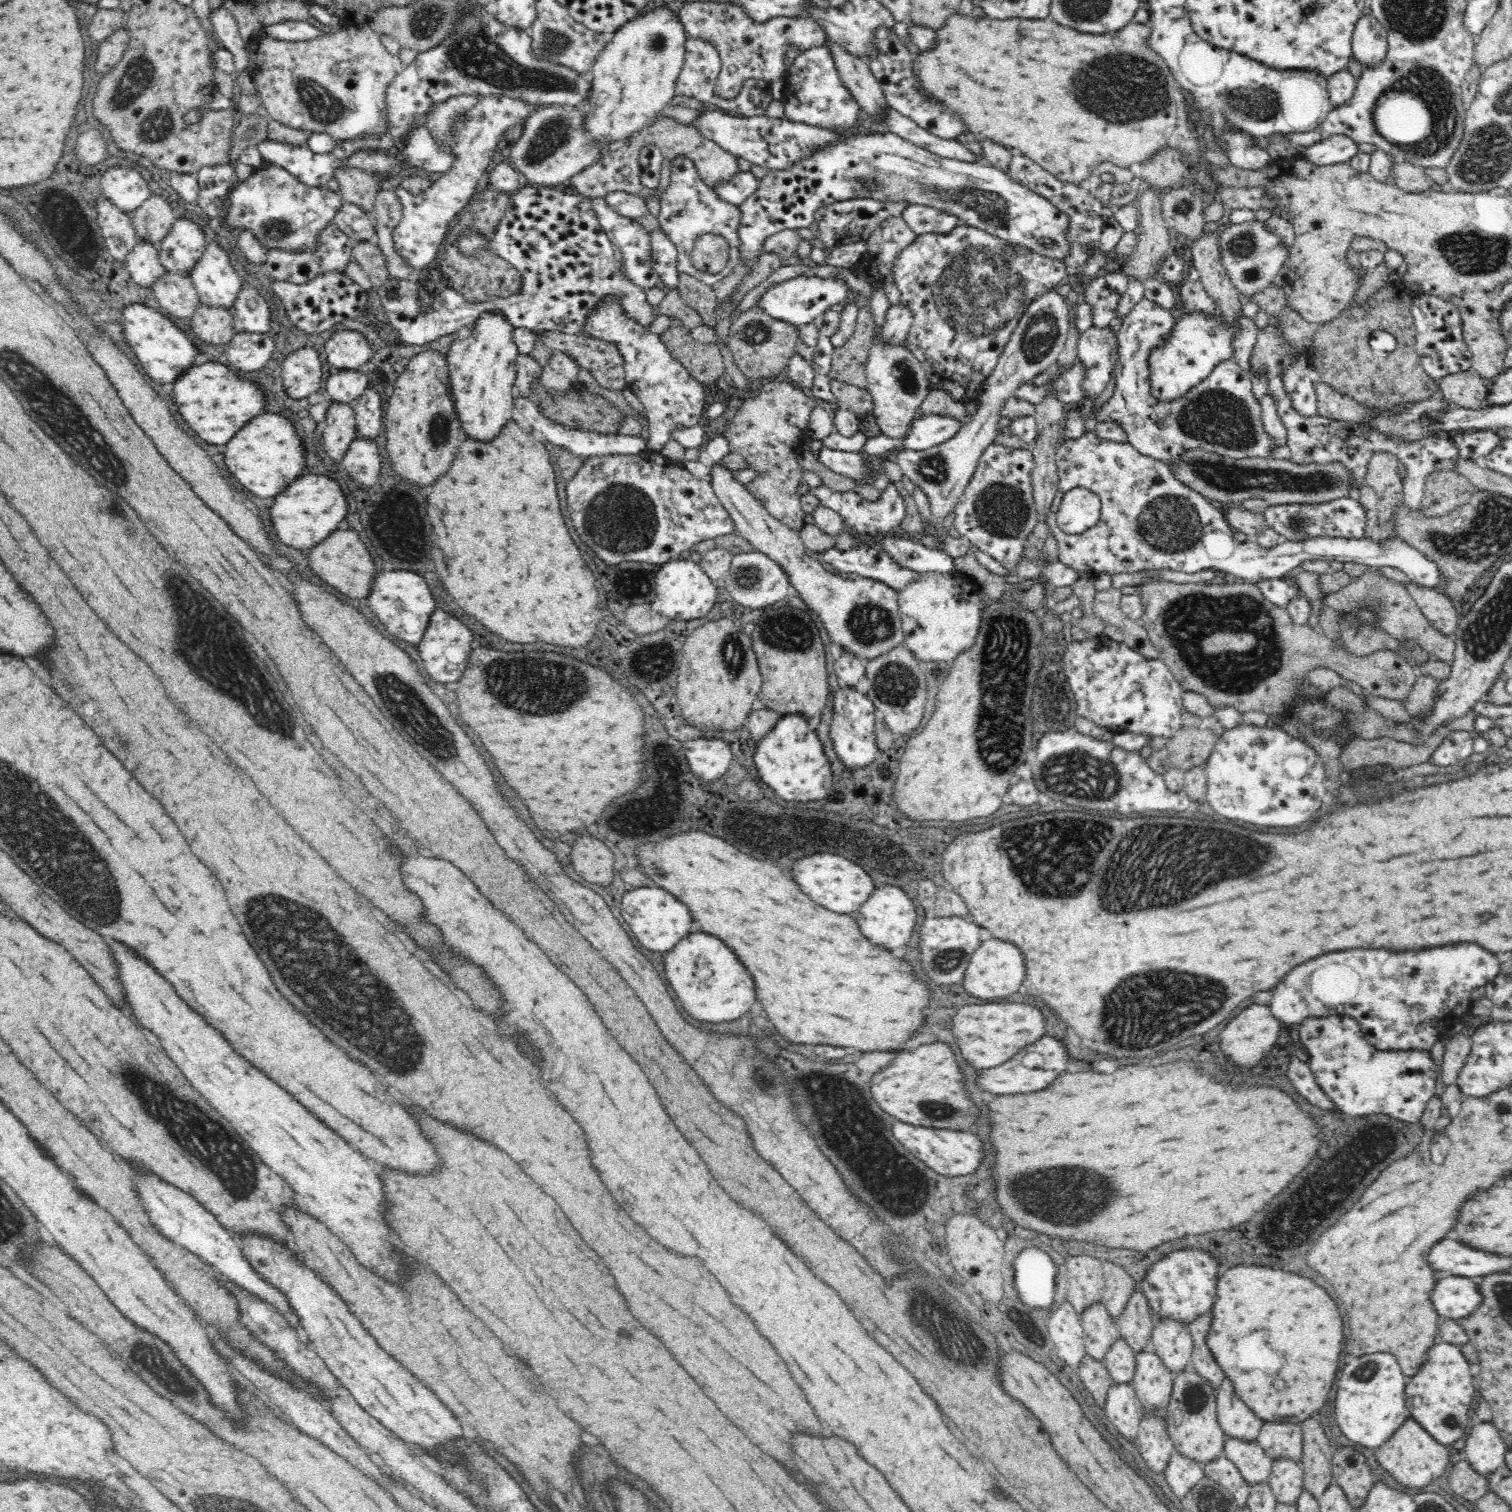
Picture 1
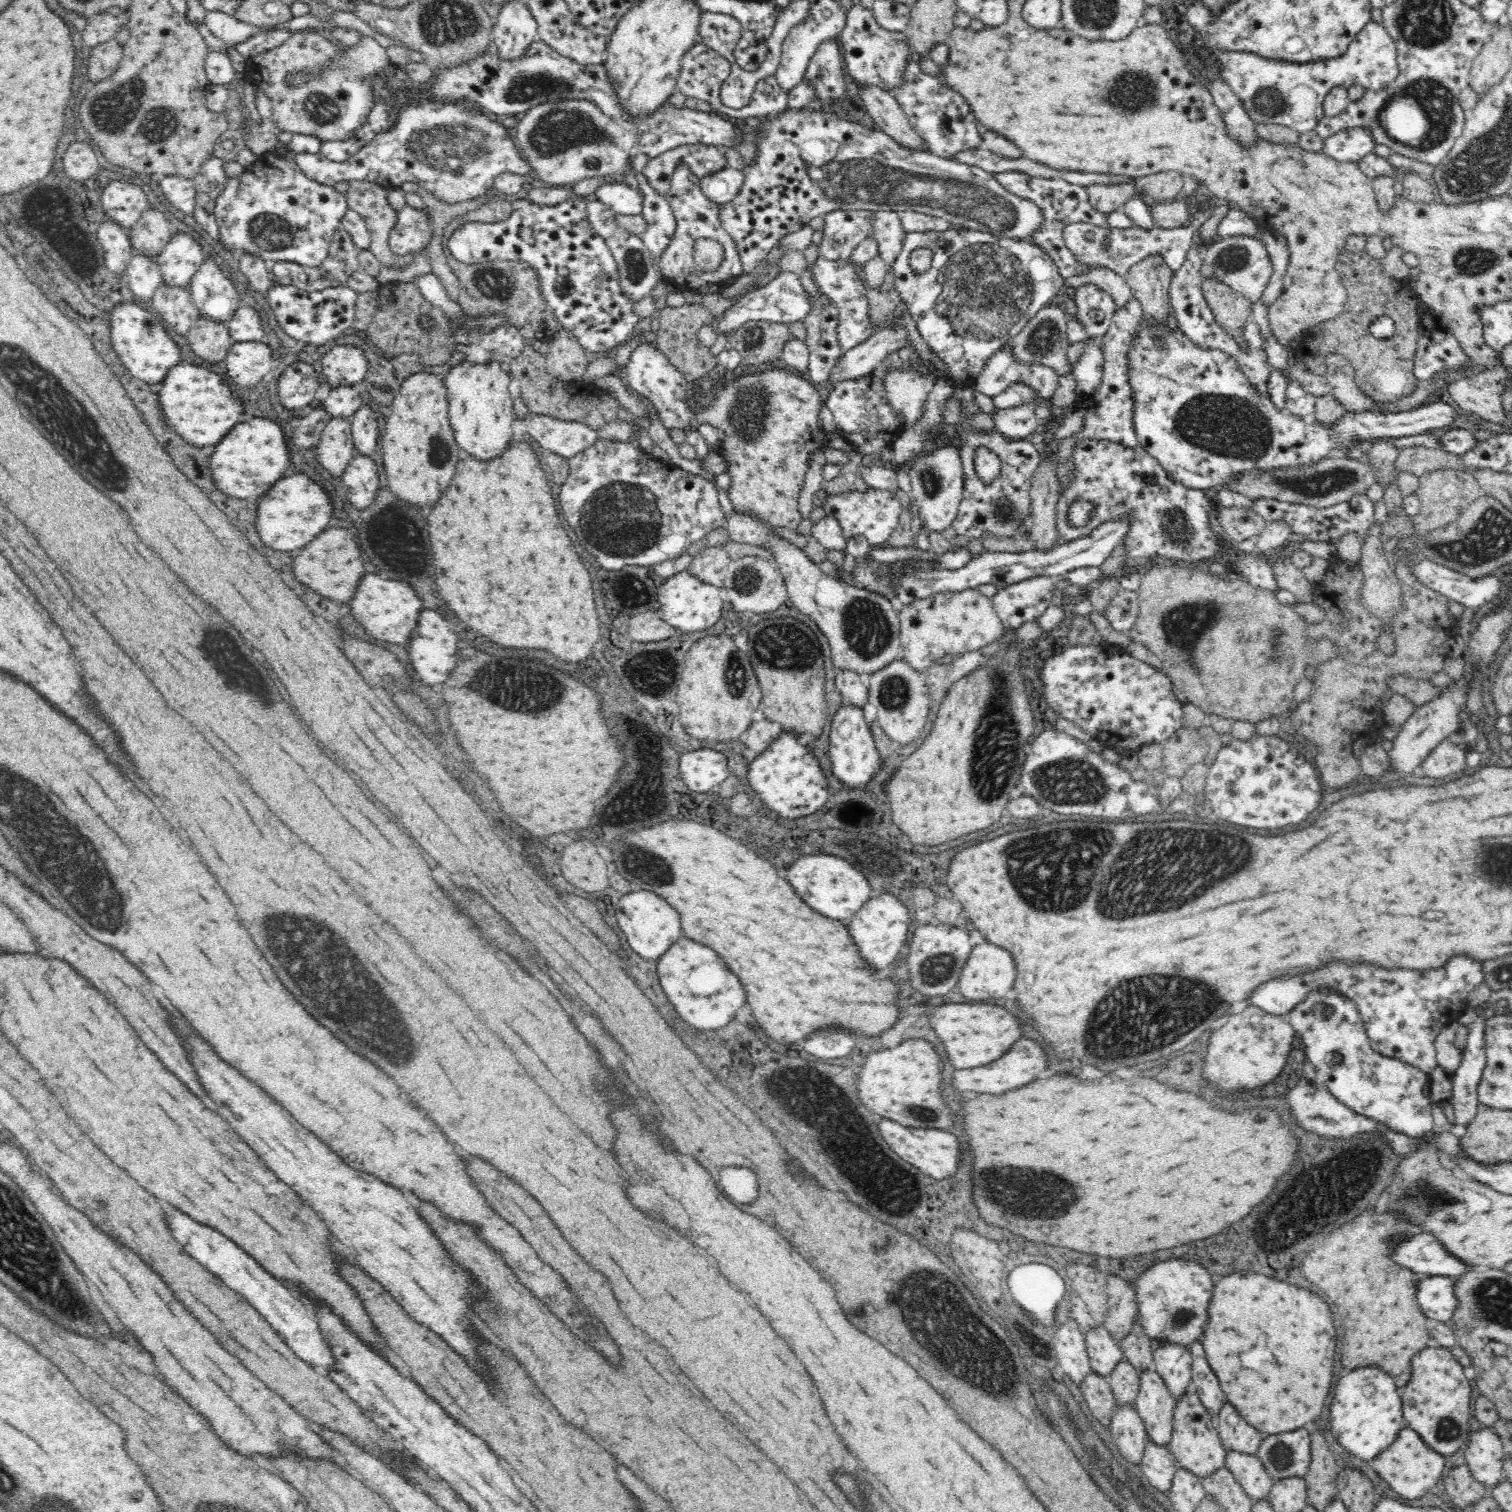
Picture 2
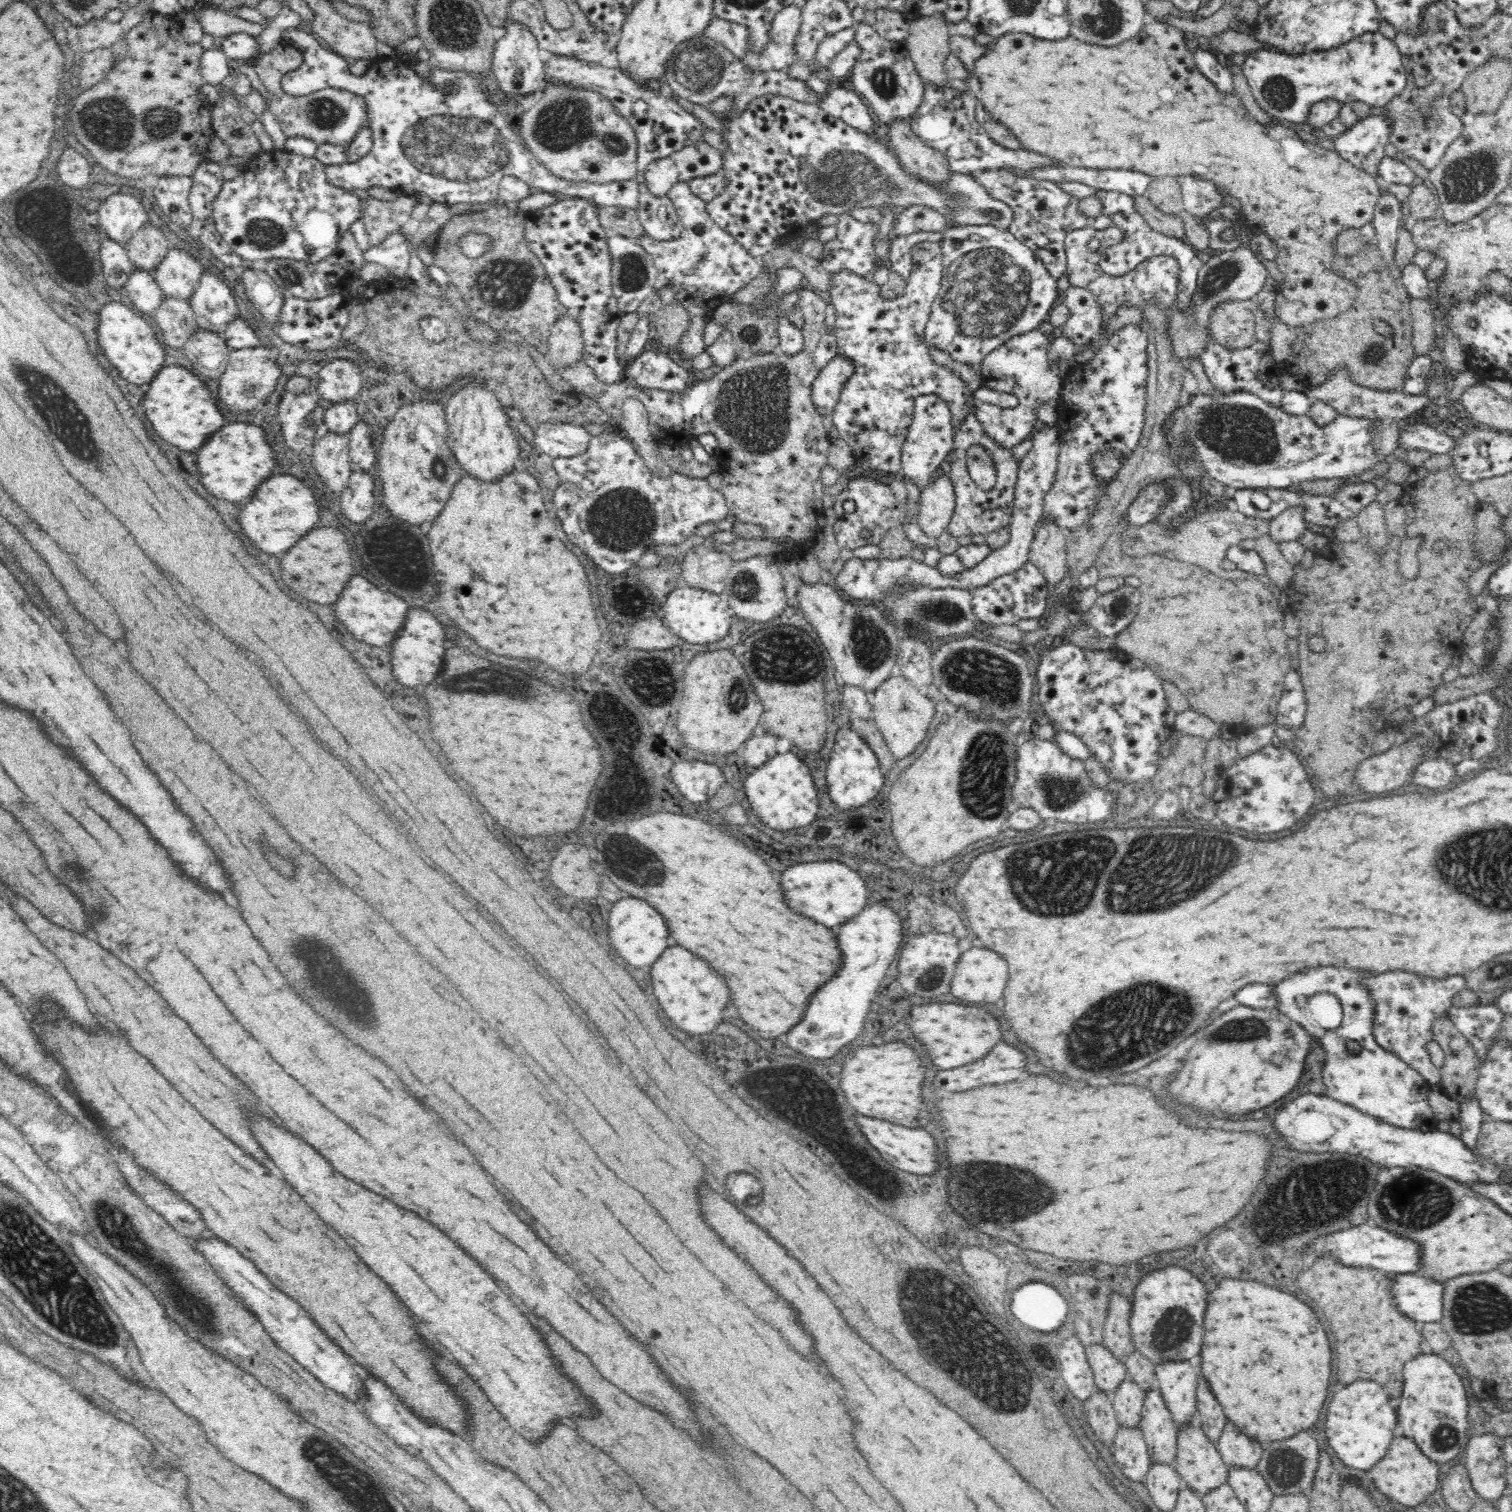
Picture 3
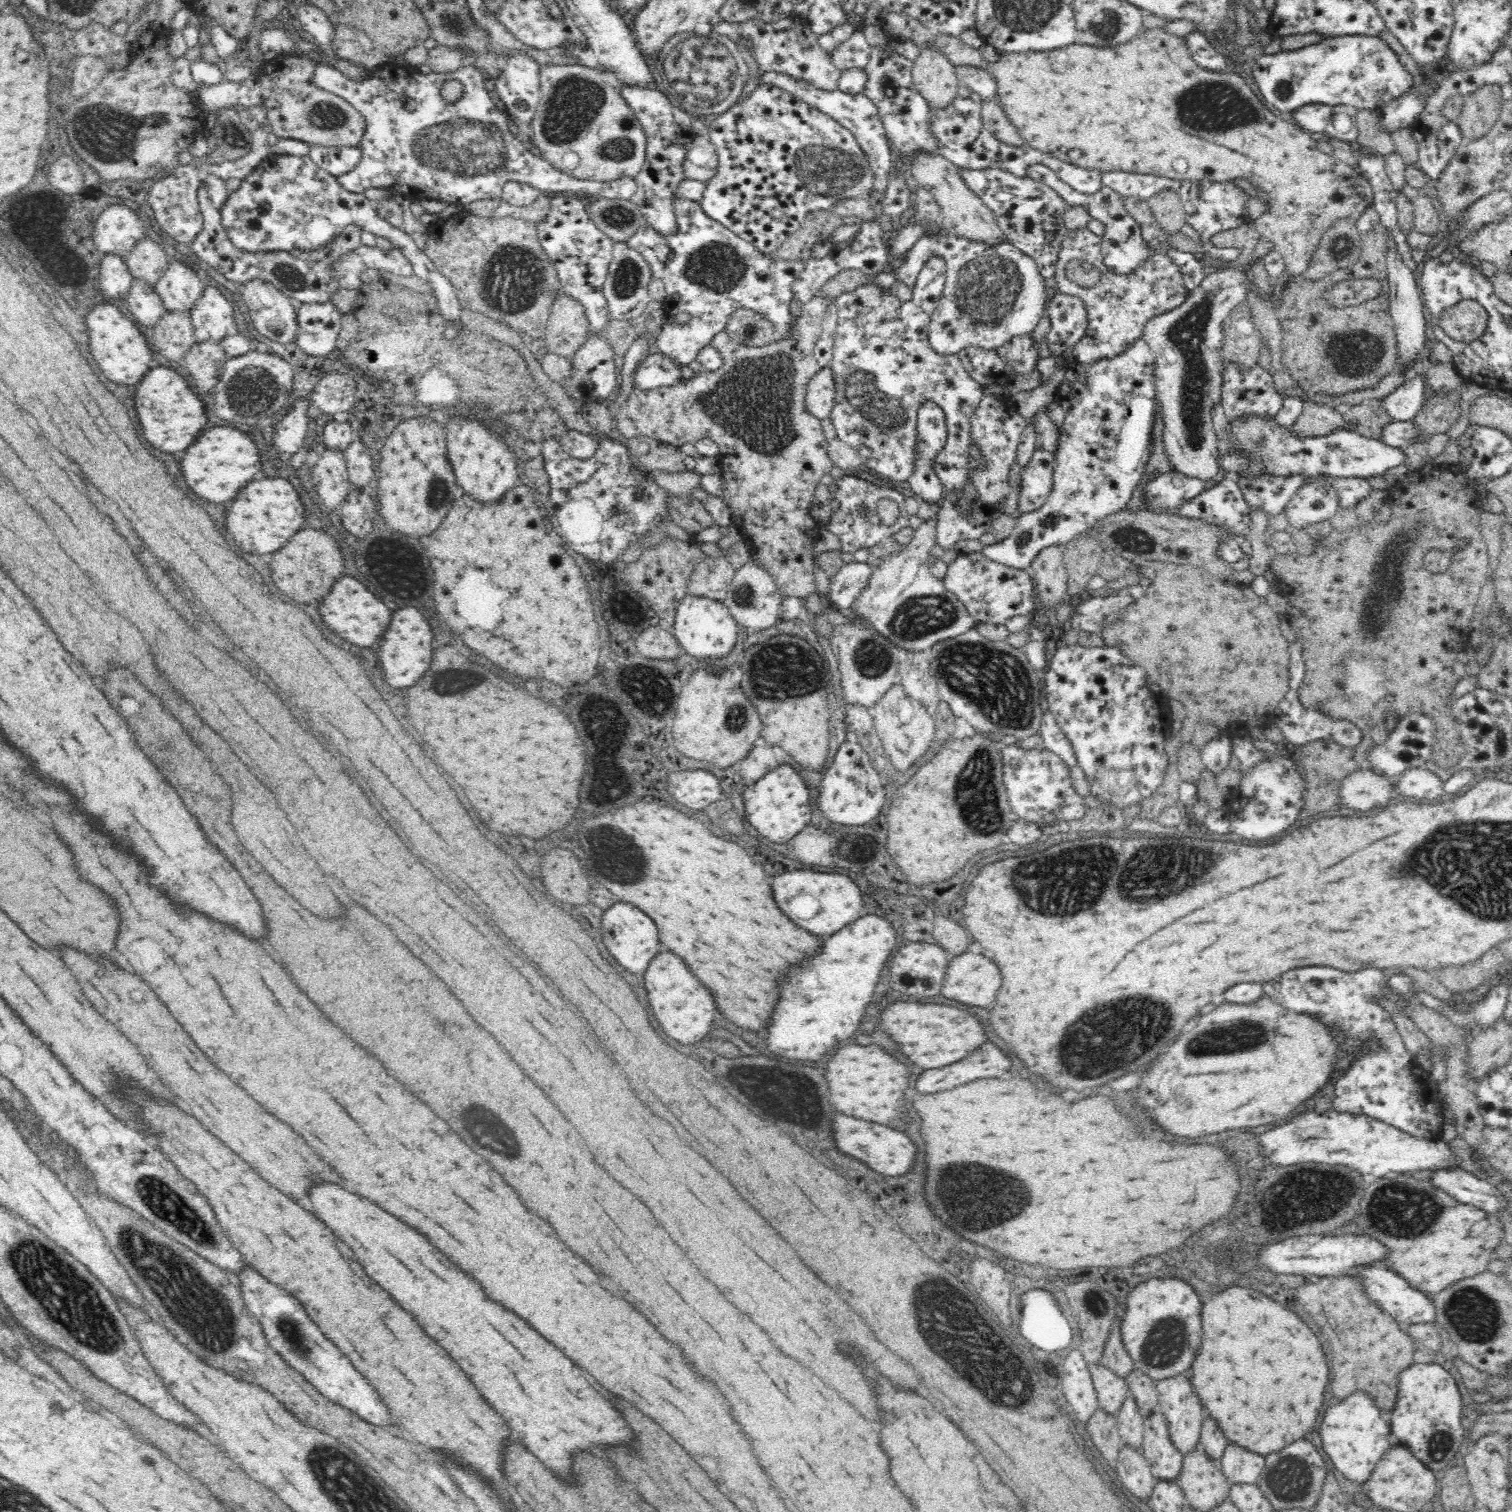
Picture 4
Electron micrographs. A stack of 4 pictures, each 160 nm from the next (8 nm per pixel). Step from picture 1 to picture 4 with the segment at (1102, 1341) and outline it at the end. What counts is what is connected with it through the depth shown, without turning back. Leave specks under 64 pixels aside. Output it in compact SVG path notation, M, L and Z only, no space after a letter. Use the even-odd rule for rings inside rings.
M1091 1364L1089 1371L1097 1394L1097 1408L1116 1416L1128 1398L1128 1384L1102 1364Z

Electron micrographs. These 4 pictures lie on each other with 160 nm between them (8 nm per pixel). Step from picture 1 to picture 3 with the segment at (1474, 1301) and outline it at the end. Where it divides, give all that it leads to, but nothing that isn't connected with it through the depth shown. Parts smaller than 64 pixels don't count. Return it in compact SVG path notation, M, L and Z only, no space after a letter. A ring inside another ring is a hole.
M1400 1274L1392 1280L1392 1296L1396 1308L1414 1322L1438 1322L1442 1318L1440 1282L1420 1278L1416 1274Z

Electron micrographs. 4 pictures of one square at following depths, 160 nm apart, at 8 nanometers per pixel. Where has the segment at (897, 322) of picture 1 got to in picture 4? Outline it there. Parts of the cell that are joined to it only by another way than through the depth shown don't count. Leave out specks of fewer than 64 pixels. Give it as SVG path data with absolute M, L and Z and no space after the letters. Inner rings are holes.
M823 367L807 384L804 398L806 412L819 418L820 421L831 418L831 410L835 404L835 390L836 385L834 385L834 377L832 377L832 369Z

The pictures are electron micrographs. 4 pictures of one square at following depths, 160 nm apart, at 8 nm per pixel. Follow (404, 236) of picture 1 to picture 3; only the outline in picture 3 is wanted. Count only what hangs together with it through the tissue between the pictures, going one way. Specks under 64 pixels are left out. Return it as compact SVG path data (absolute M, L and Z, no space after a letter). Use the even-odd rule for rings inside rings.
M398 231L389 234L384 242L371 245L368 250L362 253L362 262L366 264L372 262L380 264L387 269L389 276L405 278L408 268L410 268L410 250L408 241Z

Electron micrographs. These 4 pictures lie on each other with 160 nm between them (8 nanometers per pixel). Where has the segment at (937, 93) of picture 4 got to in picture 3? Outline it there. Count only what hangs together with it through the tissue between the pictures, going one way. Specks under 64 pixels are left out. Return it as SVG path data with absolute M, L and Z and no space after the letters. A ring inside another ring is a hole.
M934 15L931 17L918 17L911 21L908 31L908 38L905 38L904 45L908 49L910 58L914 63L916 72L926 85L932 85L936 89L950 86L951 76L945 67L945 58L950 54L948 38L953 33L950 27L946 26L944 19Z

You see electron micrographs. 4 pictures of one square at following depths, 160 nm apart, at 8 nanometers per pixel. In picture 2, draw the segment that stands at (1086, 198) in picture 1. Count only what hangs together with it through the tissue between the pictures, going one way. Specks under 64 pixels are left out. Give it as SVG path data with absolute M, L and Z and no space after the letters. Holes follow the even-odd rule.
M1004 172L1004 174L994 174L994 179L1005 189L1007 192L1030 200L1044 215L1044 222L1038 230L1034 230L1032 234L1028 234L1030 243L1040 247L1044 253L1050 255L1051 260L1056 264L1059 269L1059 274L1064 280L1077 276L1084 275L1087 272L1085 266L1081 266L1077 260L1072 256L1070 249L1066 247L1063 241L1063 230L1065 226L1072 223L1088 223L1095 224L1100 227L1110 227L1106 224L1106 214L1097 212L1089 204L1089 197L1087 196L1087 189L1070 184L1064 180L1043 180L1042 178L1033 178L1024 173Z

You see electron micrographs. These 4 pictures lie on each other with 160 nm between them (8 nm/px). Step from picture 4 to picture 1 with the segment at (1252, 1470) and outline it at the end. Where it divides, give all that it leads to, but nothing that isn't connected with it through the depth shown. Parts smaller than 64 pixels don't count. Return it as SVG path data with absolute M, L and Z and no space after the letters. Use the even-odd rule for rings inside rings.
M1224 1380L1216 1391L1217 1419L1227 1438L1256 1441L1262 1428L1262 1420L1234 1394L1230 1380Z

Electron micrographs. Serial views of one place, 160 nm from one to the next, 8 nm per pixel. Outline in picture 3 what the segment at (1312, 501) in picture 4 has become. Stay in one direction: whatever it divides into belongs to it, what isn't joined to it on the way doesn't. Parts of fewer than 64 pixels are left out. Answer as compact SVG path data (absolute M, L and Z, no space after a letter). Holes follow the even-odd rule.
M1288 506L1270 521L1269 535L1279 544L1307 538L1307 523L1303 506Z

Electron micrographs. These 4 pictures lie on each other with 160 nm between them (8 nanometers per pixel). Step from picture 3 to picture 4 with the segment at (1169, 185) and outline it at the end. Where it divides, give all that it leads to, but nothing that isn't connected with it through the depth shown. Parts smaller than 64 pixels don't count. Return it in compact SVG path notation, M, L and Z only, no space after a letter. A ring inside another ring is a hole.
M1164 190L1147 201L1155 220L1155 225L1162 229L1168 237L1180 233L1181 228L1187 223L1179 194L1174 190Z

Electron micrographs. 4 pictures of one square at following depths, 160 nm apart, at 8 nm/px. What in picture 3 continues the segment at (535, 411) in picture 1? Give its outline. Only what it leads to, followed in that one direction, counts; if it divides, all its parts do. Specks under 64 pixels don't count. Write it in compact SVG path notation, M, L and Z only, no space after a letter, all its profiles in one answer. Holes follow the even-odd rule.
M540 423L534 442L538 449L553 458L585 457L592 437L583 426L570 423Z

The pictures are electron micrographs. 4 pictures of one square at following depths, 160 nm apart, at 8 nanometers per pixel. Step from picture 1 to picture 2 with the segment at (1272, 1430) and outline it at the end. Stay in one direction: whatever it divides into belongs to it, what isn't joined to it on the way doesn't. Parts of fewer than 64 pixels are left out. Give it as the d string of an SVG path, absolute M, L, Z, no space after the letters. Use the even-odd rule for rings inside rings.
M1304 1428L1265 1436L1256 1455L1273 1482L1303 1478L1311 1463L1311 1436Z

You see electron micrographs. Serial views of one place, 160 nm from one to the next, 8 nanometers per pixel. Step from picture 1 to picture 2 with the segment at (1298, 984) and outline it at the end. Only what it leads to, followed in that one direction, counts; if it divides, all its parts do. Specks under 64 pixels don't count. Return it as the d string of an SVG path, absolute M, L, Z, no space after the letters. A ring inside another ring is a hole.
M1456 956L1439 969L1382 969L1358 964L1330 964L1312 974L1282 976L1260 984L1247 1002L1272 1015L1286 1015L1304 996L1318 988L1331 988L1356 1003L1376 1053L1397 1058L1430 1074L1437 1066L1435 1040L1439 1032L1458 1020L1468 1007L1468 994L1484 980L1480 962Z

